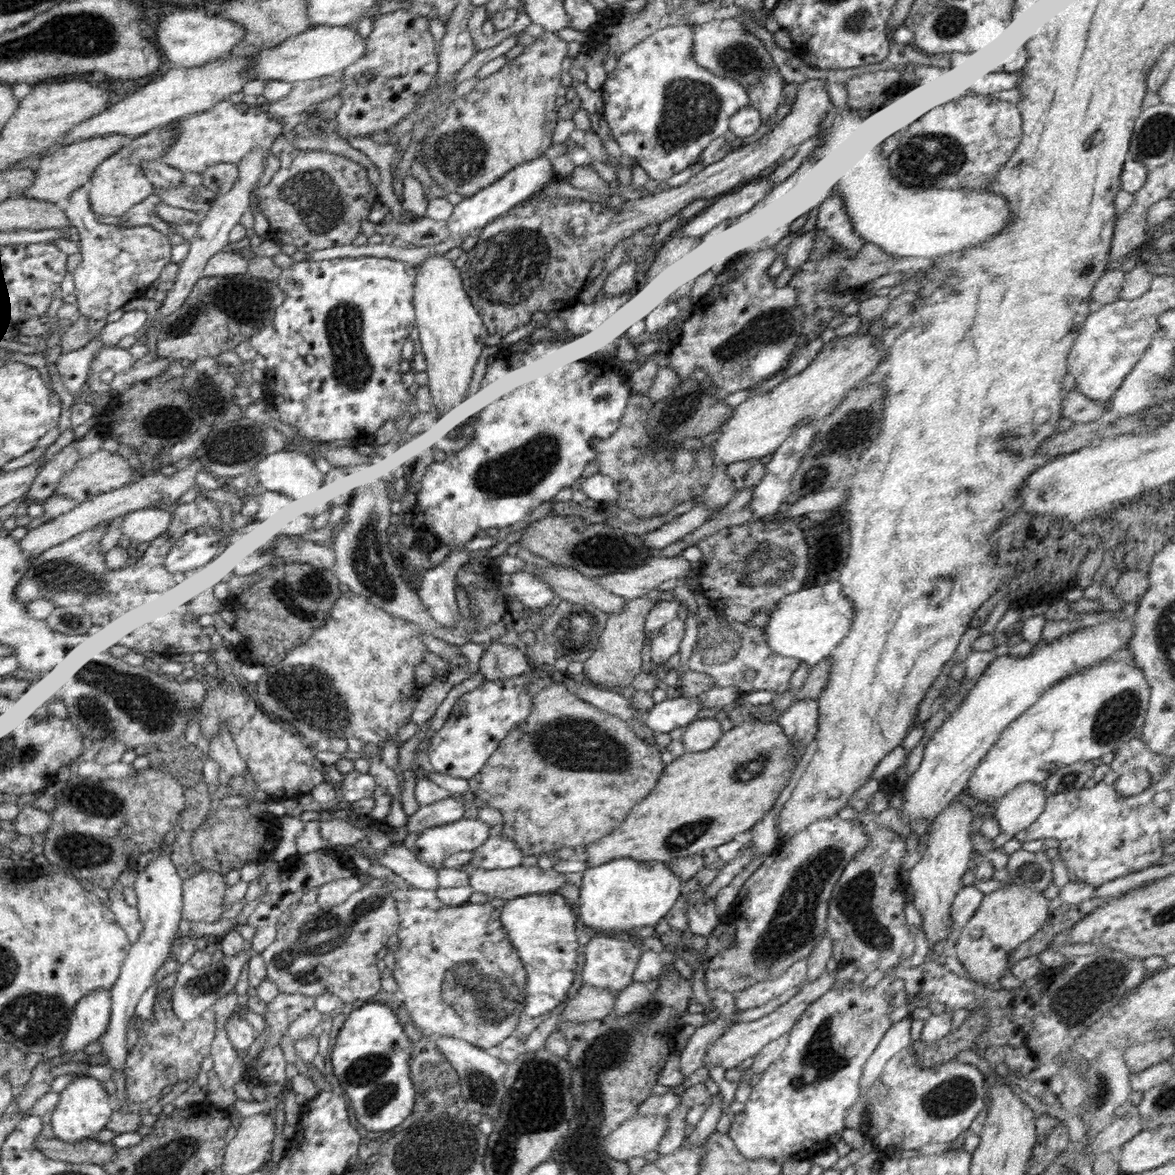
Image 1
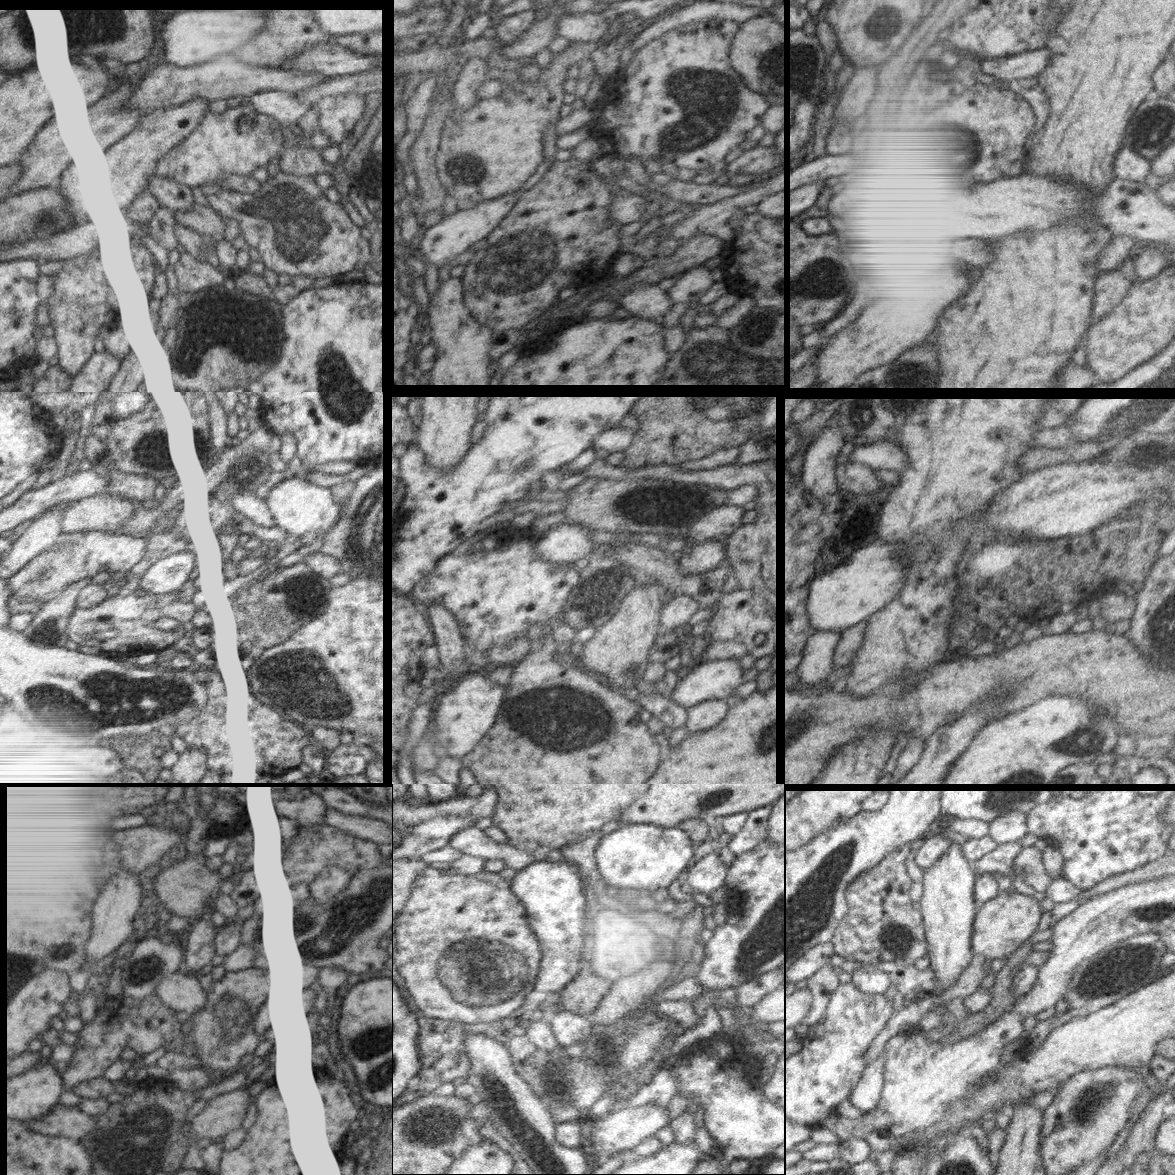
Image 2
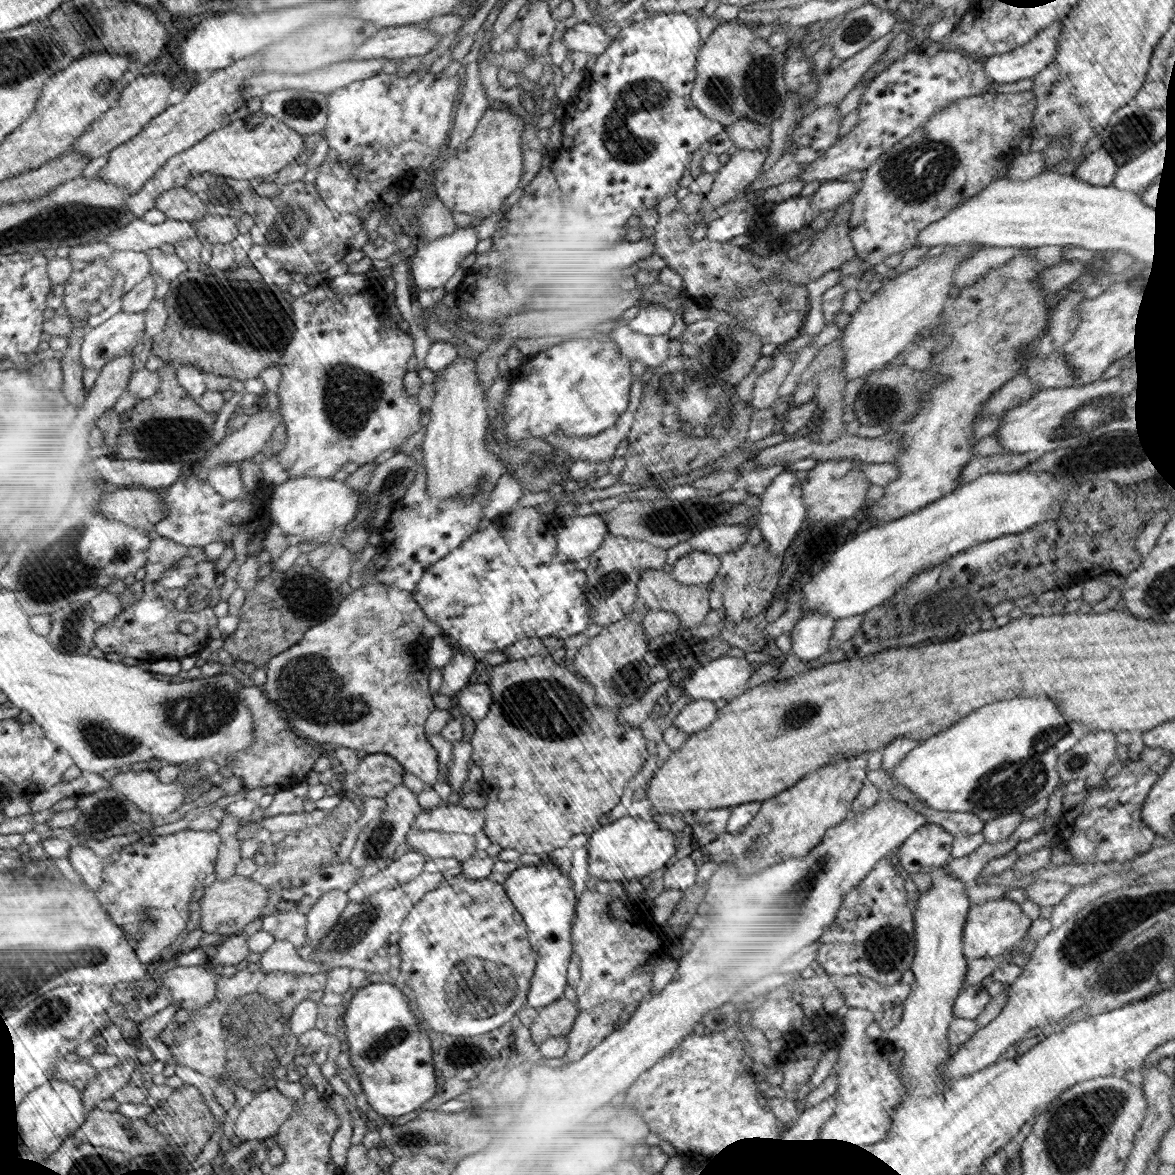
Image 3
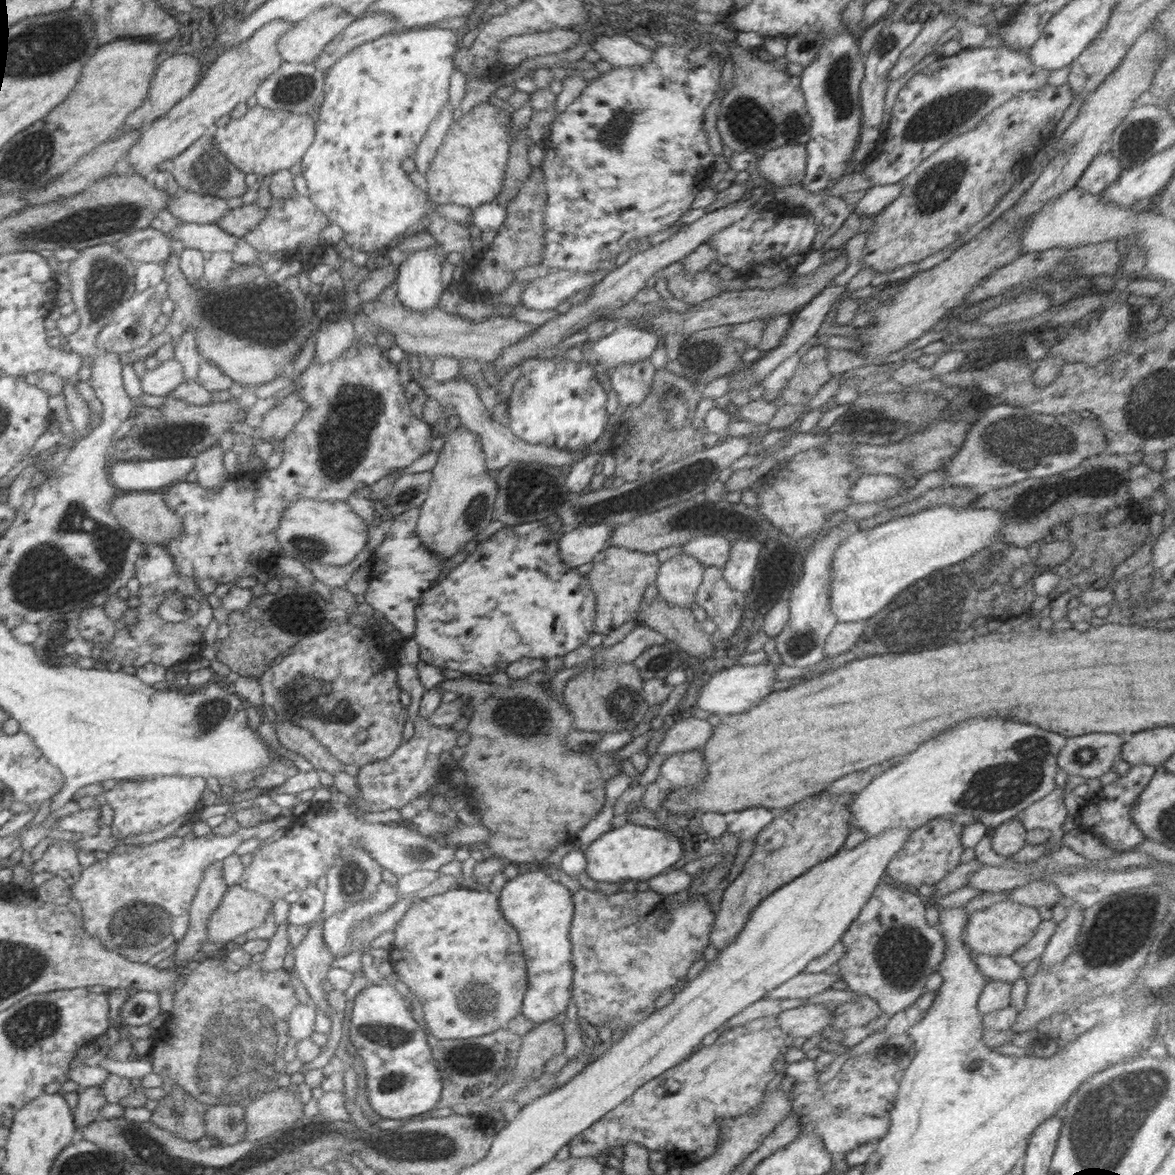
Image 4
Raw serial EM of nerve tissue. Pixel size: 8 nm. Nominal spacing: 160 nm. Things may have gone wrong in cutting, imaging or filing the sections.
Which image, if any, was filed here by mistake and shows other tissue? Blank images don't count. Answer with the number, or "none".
none

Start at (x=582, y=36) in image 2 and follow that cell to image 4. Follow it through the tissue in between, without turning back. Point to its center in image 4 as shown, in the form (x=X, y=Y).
(x=620, y=51)

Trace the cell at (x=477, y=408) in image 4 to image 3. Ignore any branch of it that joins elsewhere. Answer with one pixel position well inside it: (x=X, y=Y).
(x=599, y=448)

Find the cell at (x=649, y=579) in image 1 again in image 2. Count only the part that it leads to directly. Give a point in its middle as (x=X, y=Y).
(x=726, y=520)

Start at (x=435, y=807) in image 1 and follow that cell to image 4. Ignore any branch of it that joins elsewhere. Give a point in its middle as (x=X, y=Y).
(x=341, y=682)

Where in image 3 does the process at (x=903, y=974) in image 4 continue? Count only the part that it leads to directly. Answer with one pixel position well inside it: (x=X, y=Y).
(x=874, y=934)

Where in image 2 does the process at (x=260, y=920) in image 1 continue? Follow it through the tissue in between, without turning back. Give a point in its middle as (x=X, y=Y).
(x=316, y=847)

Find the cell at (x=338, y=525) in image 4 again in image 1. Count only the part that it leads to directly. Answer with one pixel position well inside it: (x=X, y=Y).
(x=291, y=474)

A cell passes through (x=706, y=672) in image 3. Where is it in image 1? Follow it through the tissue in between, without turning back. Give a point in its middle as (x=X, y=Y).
(x=675, y=713)

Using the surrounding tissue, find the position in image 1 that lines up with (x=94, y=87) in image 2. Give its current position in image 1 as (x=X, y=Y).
(x=110, y=97)

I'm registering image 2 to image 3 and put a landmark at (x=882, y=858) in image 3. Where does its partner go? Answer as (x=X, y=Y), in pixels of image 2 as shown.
(x=895, y=863)

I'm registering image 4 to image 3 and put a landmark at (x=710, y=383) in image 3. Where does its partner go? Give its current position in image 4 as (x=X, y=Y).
(x=688, y=392)

